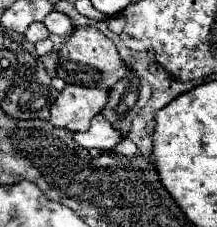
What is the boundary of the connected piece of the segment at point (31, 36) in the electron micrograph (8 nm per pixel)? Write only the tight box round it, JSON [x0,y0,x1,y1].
[25,22,49,42]

